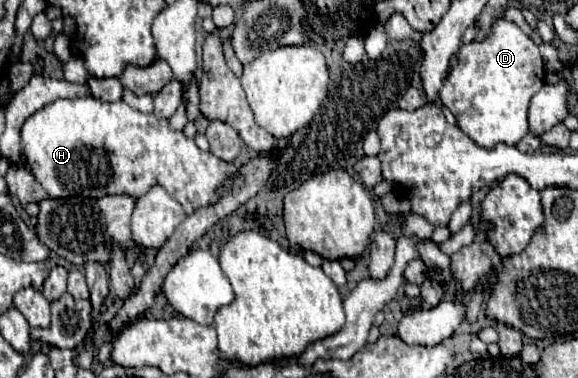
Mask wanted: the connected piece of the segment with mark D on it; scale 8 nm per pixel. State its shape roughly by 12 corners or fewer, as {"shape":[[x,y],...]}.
{"shape":[[507,19],[467,43],[441,103],[479,147],[527,135],[539,47]]}

